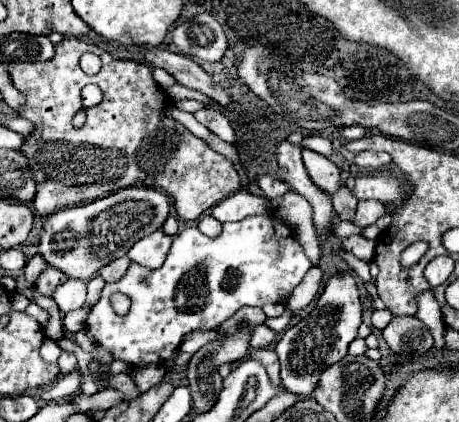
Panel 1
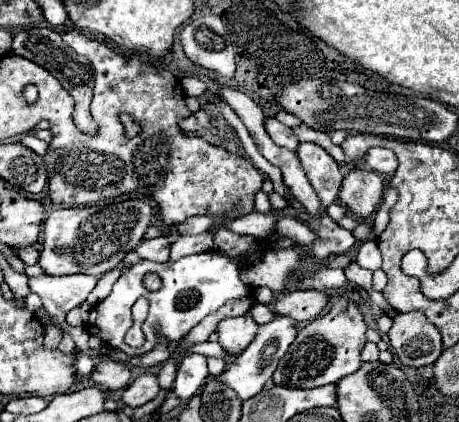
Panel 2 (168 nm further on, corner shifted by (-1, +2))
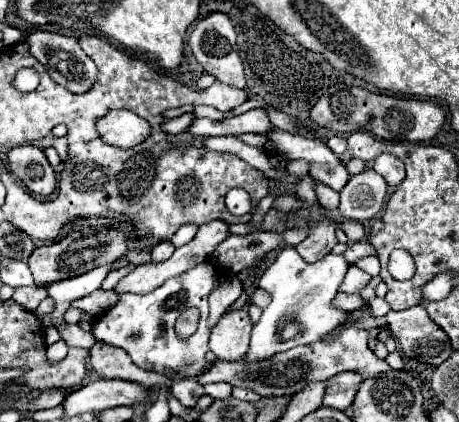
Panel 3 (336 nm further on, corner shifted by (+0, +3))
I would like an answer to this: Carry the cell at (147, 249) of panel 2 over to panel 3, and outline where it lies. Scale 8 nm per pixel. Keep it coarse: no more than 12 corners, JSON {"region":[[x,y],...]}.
{"region":[[159,242],[153,246],[153,262],[165,262],[173,254],[171,242]]}

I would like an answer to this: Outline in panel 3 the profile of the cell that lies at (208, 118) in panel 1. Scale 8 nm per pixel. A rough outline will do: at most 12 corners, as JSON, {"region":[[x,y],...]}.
{"region":[[191,112],[165,120],[167,134],[181,134],[193,124]]}

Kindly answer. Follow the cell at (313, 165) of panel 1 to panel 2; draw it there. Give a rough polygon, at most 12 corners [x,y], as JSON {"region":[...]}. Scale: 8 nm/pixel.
{"region":[[316,143],[296,155],[322,205],[334,203],[340,165]]}

